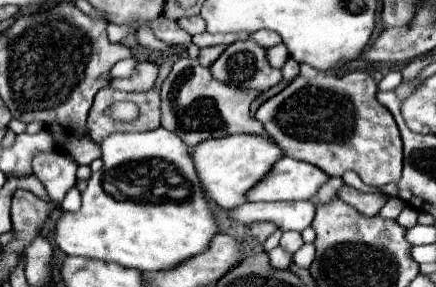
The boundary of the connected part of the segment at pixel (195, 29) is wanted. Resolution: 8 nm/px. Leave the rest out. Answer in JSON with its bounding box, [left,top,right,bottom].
[178,17,206,35]

